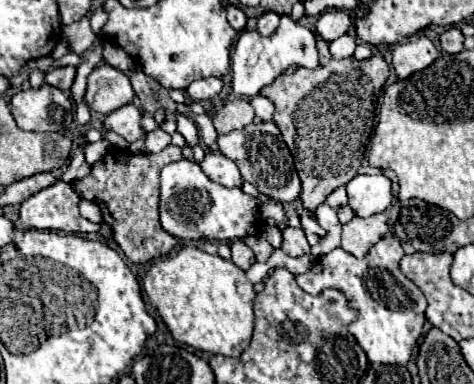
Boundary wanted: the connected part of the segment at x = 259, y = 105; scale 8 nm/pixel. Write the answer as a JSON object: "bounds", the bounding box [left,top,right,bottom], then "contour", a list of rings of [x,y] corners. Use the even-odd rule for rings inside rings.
{"bounds":[250,96,274,120],"contour":[[[256,96],[256,98],[250,100],[250,104],[252,104],[252,108],[254,108],[254,112],[256,112],[256,116],[260,120],[272,120],[272,116],[274,116],[274,104],[268,98]]]}

